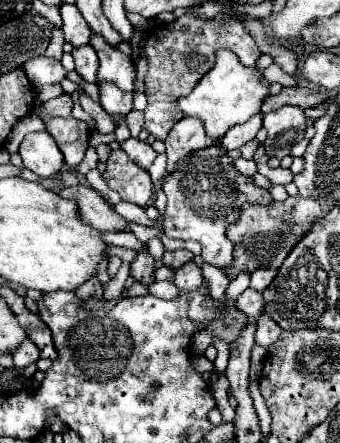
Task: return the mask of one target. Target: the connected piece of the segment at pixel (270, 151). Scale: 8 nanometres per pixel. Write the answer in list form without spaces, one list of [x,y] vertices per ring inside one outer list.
[[[286,105],[264,115],[264,129],[268,131],[268,137],[262,143],[266,155],[282,159],[290,155],[292,147],[304,137],[306,117],[300,107]]]

